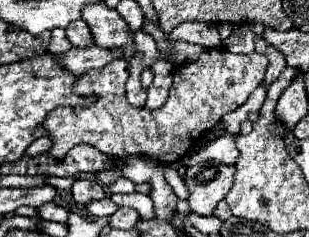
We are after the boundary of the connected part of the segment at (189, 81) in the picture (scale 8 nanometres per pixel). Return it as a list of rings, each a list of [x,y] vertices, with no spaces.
[[[207,49],[195,63],[181,65],[173,71],[173,85],[169,99],[159,109],[135,109],[125,99],[125,83],[129,79],[129,65],[121,59],[111,61],[103,69],[91,69],[77,77],[73,93],[81,97],[95,97],[89,107],[83,109],[55,109],[43,121],[47,137],[53,141],[47,151],[55,159],[63,159],[73,145],[87,143],[97,147],[105,155],[125,159],[129,155],[147,155],[161,163],[181,159],[191,145],[213,129],[223,113],[229,113],[243,105],[263,81],[265,55],[249,53],[235,55],[227,49]]]

